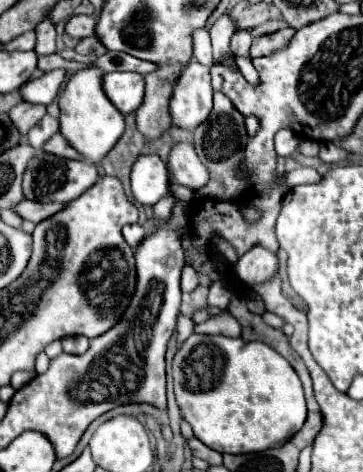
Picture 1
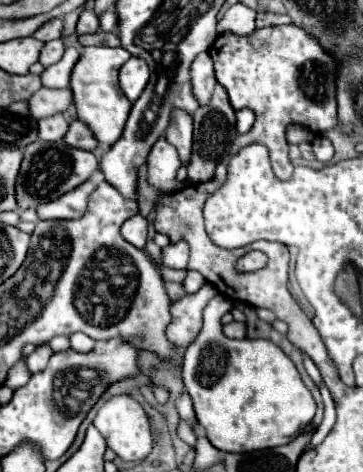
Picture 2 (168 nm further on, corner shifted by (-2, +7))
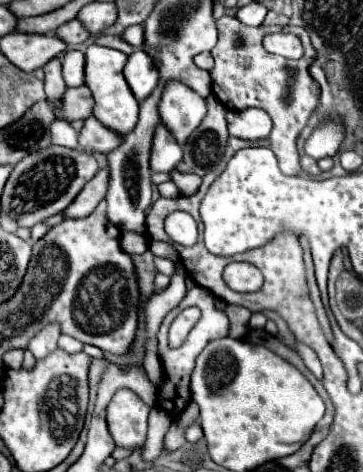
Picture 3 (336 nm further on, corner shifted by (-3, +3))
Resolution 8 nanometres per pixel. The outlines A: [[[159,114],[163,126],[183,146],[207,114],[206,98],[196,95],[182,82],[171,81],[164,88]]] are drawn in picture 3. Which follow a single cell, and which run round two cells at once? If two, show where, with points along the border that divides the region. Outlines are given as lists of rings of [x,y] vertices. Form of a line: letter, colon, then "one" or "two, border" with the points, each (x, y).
A: one

